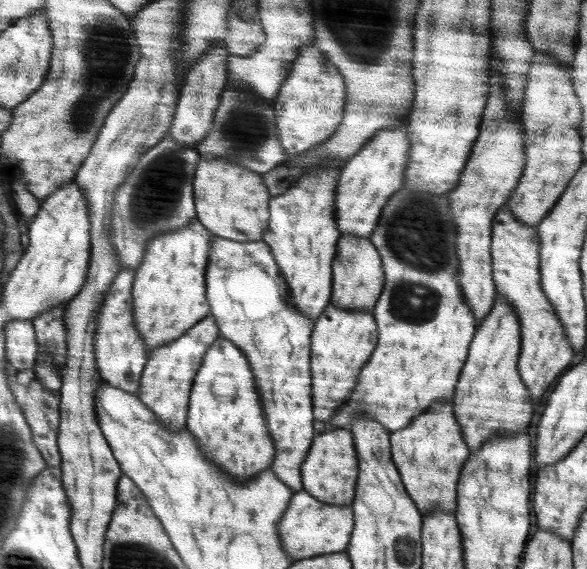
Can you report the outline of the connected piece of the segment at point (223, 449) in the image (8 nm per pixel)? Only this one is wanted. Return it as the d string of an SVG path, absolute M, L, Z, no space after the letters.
M223 336L210 346L195 377L188 428L206 457L225 468L235 481L251 481L275 460L275 443L269 435L251 365L242 349Z

